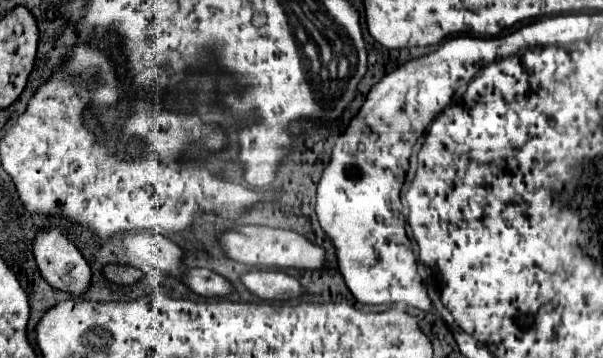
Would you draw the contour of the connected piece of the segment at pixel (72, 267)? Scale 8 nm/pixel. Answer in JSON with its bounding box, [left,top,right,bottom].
[34,228,92,298]

